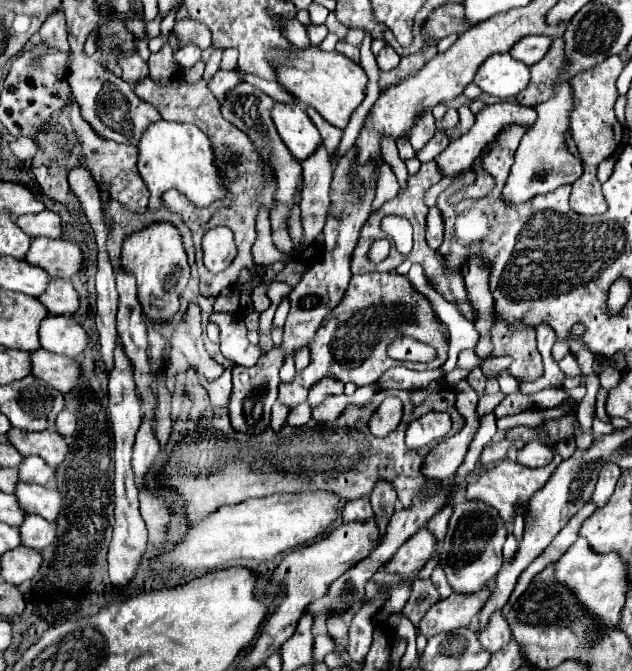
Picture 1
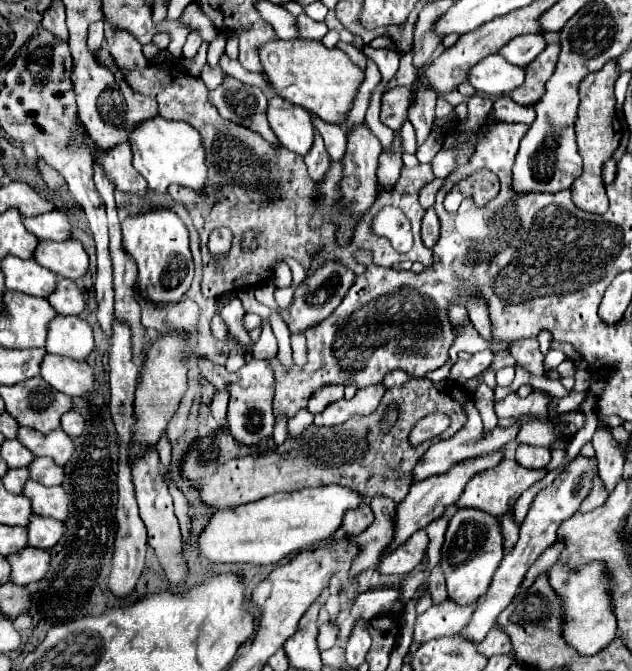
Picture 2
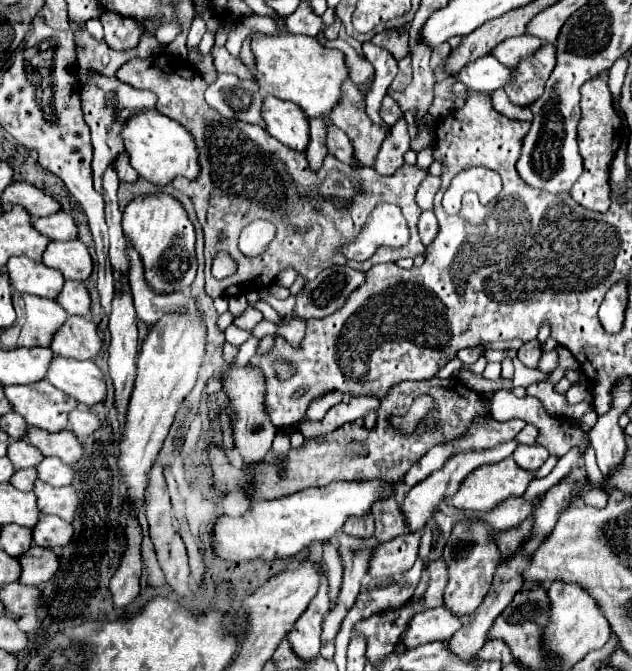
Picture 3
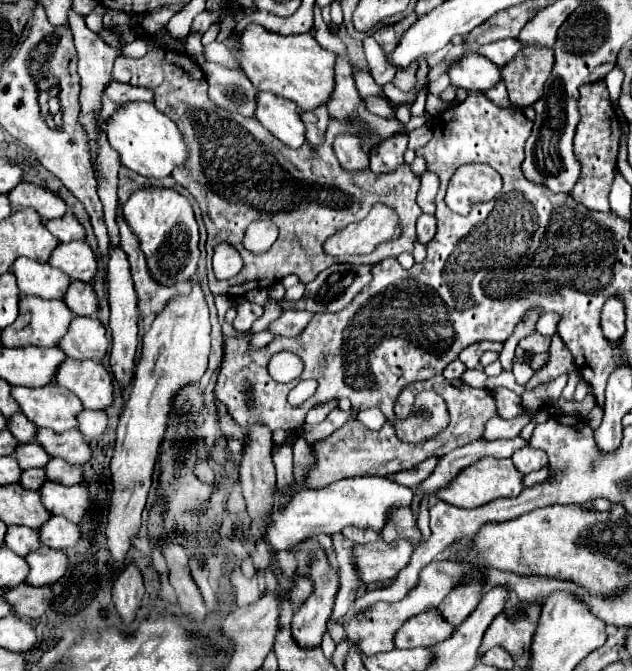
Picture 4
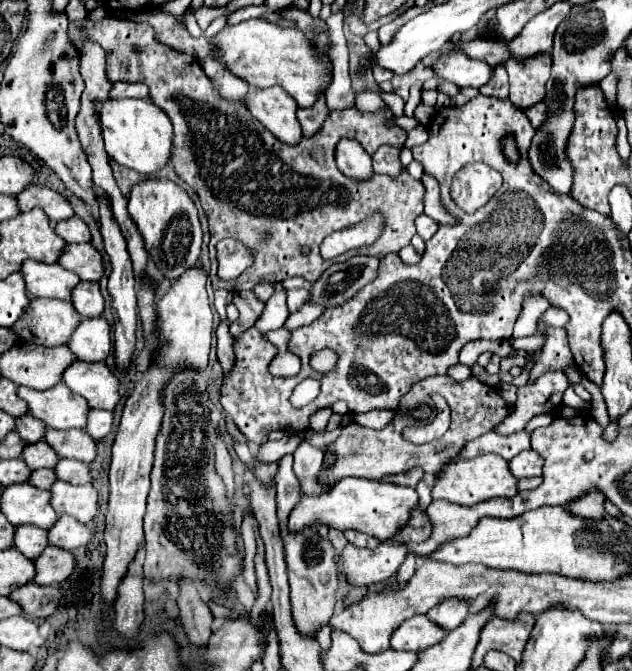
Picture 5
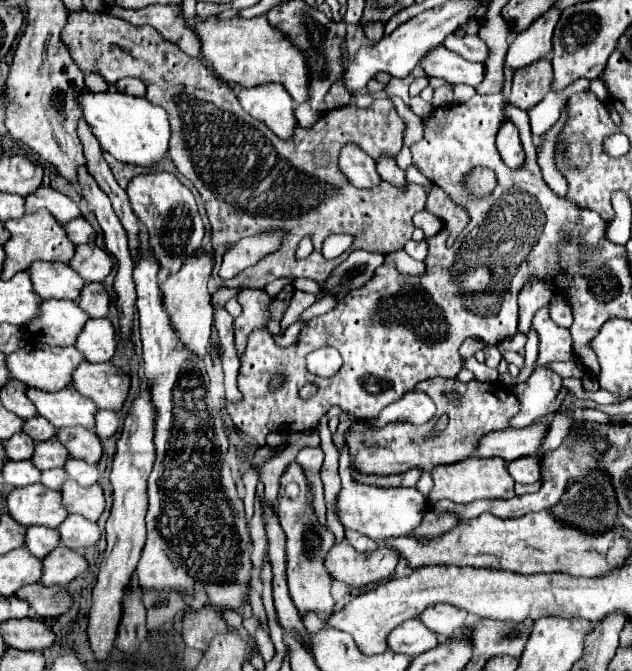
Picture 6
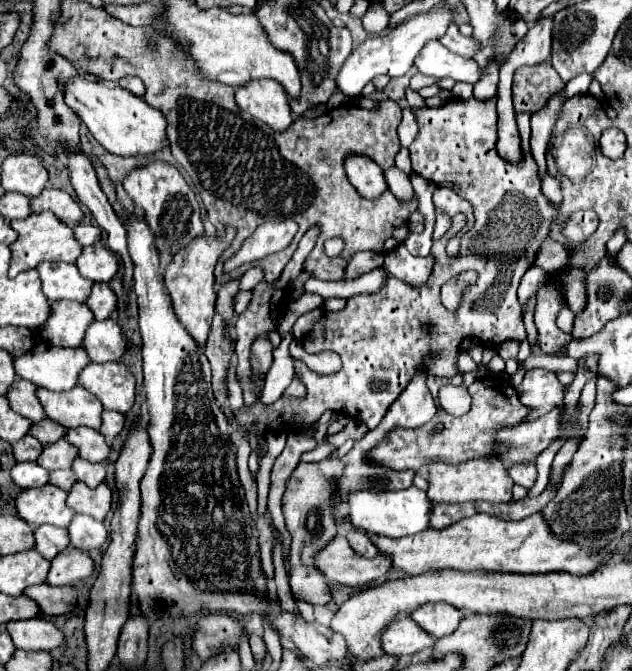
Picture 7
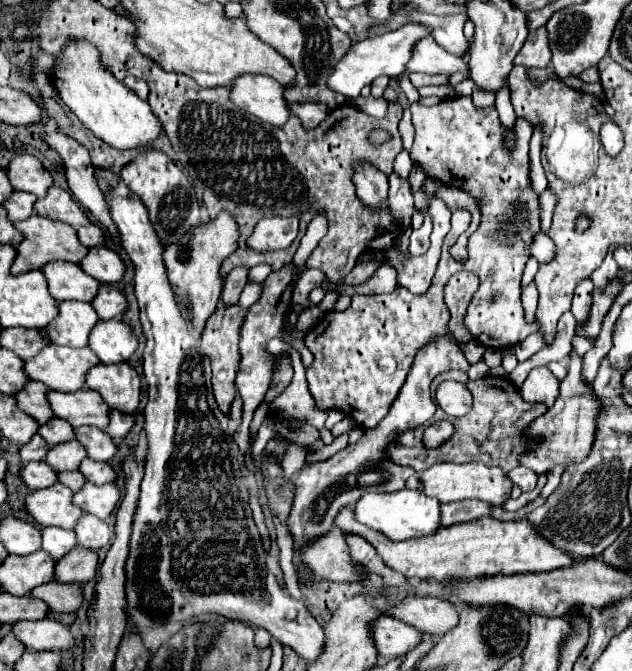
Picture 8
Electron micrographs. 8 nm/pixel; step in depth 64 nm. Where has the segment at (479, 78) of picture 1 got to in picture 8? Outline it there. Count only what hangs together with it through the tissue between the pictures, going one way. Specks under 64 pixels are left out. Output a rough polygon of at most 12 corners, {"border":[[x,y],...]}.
{"border":[[432,36],[414,46],[408,72],[468,72],[468,62],[452,56]]}

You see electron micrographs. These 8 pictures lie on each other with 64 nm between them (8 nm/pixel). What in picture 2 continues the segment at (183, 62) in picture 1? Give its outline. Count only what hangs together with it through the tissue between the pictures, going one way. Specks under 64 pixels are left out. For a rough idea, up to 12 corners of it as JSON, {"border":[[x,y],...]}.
{"border":[[196,32],[188,34],[188,40],[182,50],[184,60],[196,56],[200,44],[200,36]]}

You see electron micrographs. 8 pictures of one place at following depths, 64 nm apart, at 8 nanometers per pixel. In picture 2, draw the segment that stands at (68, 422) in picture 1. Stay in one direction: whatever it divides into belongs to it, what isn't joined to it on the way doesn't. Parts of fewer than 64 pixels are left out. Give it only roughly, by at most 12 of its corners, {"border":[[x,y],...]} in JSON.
{"border":[[70,410],[62,416],[60,428],[70,438],[80,436],[84,418]]}

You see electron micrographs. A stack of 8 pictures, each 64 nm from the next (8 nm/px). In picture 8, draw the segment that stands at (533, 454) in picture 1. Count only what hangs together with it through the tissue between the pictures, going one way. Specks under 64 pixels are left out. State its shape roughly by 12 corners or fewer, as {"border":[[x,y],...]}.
{"border":[[516,466],[508,472],[522,492],[534,490],[536,476],[524,466]]}

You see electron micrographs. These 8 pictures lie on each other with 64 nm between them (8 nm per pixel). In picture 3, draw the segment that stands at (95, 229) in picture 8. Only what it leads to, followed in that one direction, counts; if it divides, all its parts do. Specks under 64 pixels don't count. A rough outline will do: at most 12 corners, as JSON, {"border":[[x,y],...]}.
{"border":[[56,212],[32,220],[50,240],[74,240],[76,224],[70,214]]}

